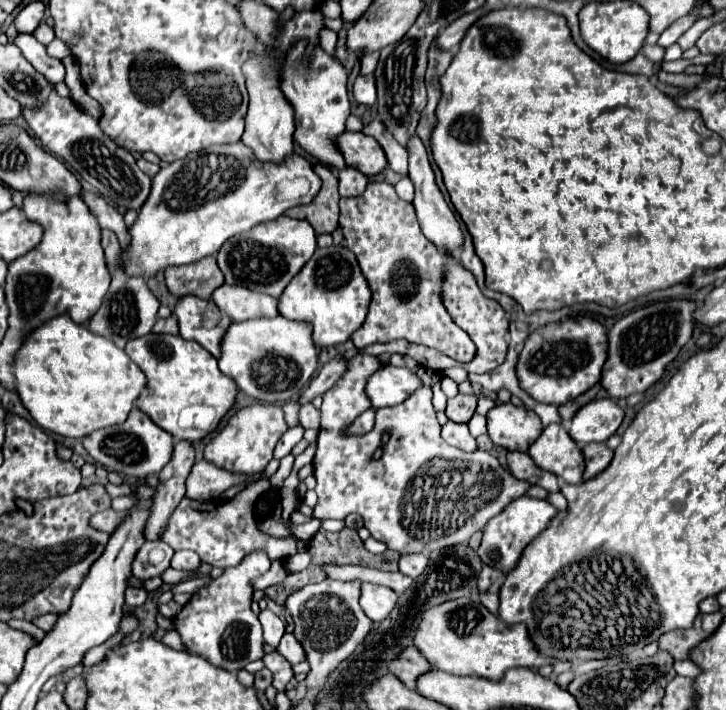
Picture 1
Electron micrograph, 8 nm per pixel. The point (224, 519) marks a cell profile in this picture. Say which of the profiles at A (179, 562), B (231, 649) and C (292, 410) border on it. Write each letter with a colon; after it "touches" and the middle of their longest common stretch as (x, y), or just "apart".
A: touches (192, 551)
B: touches (249, 553)
C: apart

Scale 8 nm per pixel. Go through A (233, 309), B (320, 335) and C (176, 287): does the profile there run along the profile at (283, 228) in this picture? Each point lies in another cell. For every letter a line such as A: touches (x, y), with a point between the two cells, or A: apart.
A: touches (251, 289)
B: touches (297, 273)
C: touches (219, 268)

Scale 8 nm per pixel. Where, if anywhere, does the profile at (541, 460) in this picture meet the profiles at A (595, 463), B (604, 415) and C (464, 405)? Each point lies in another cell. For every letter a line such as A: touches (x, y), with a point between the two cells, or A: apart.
A: touches (584, 462)
B: touches (572, 438)
C: apart

